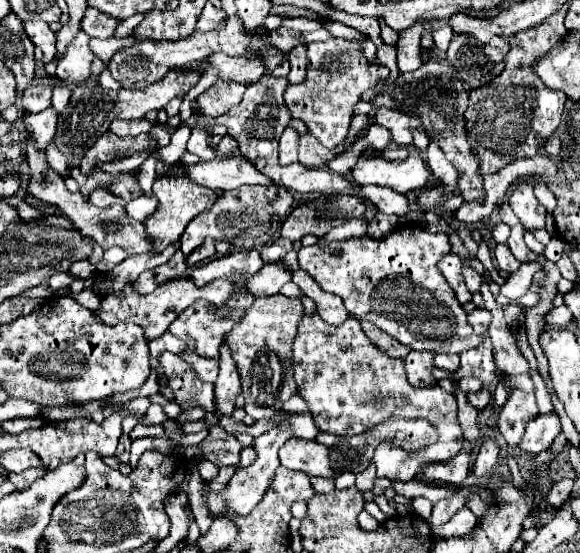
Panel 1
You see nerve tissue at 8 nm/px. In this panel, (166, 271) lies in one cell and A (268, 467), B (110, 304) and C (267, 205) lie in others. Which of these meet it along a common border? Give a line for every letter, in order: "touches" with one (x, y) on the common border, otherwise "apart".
A: apart
B: touches (171, 280)
C: touches (183, 253)

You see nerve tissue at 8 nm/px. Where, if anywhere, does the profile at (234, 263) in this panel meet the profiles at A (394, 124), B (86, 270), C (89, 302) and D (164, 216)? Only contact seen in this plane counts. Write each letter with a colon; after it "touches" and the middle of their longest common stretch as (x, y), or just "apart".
A: apart
B: apart
C: apart
D: apart

